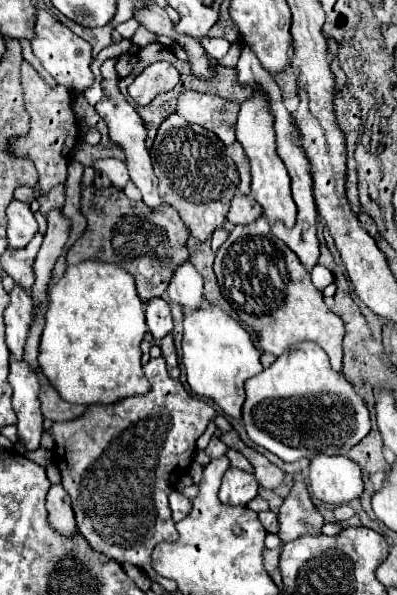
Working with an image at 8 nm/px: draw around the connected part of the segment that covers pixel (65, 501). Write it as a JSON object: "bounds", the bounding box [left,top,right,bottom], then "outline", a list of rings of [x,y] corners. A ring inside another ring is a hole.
{"bounds":[47,484,79,538],"outline":[[[61,484],[51,486],[51,490],[47,494],[47,520],[59,534],[63,534],[67,538],[75,536],[75,532],[79,534],[75,516],[71,510],[69,494],[63,490]]]}

